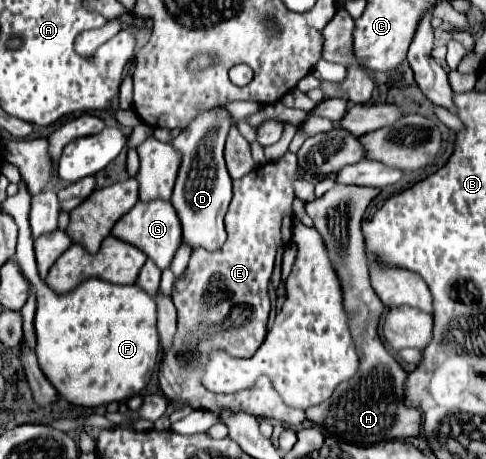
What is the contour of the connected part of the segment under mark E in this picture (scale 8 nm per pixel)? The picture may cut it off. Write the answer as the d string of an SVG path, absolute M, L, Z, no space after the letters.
M286 152L276 162L266 162L262 166L256 166L244 178L234 180L234 196L228 206L226 218L224 218L224 226L226 226L226 234L228 234L224 246L214 252L208 252L204 248L192 250L190 264L188 264L186 272L182 274L182 278L178 278L174 282L172 300L178 310L178 328L176 328L176 334L172 340L170 354L166 354L166 358L170 358L170 360L168 362L162 360L160 370L158 370L160 388L168 400L180 404L180 406L188 404L194 410L202 408L212 414L220 414L222 410L246 412L256 418L274 418L274 420L280 420L284 424L294 424L294 426L298 426L306 420L304 410L294 410L290 406L284 406L284 402L280 402L280 396L272 388L256 386L256 388L246 390L242 394L212 394L210 390L206 390L200 384L200 376L198 376L198 364L204 364L204 350L218 348L218 350L228 350L228 354L232 354L232 356L250 358L266 338L266 324L268 324L268 312L270 312L268 282L272 276L274 258L276 258L278 246L292 238L290 232L282 234L282 226L286 220L292 224L292 218L290 218L292 216L292 200L294 200L292 182L300 176L296 168L298 168L296 156L292 152Z

